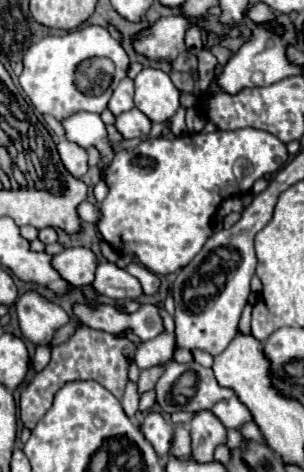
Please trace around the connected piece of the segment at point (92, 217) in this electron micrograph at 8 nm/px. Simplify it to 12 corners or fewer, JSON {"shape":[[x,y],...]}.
{"shape":[[82,202],[78,214],[88,224],[100,222],[100,208]]}

